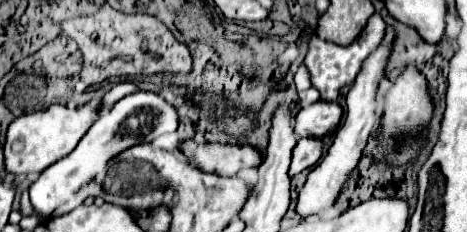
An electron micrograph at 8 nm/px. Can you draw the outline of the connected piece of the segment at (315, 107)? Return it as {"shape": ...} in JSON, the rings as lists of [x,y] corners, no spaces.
{"shape":[[[313,102],[299,110],[297,114],[297,134],[309,138],[323,138],[339,128],[343,110],[335,102]]]}

